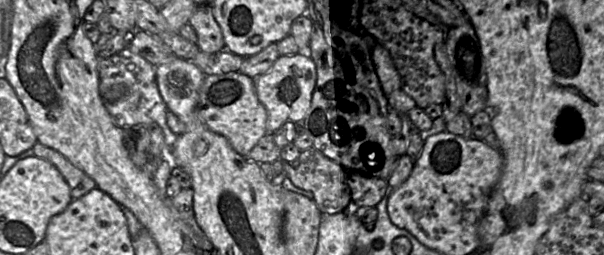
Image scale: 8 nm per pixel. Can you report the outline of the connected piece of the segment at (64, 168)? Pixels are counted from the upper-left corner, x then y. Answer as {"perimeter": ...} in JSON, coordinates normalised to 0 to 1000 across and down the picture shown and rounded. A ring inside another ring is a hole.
{"perimeter":[[[60,557],[55,588],[56,612],[78,627],[98,667],[114,725],[119,784],[136,773],[159,733],[159,718],[152,698],[123,651],[91,584]]]}

